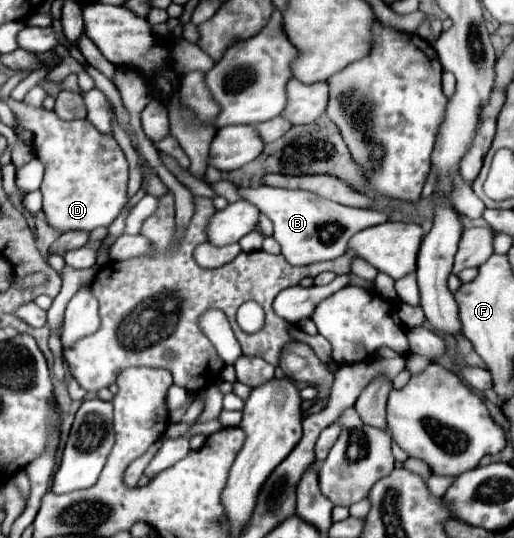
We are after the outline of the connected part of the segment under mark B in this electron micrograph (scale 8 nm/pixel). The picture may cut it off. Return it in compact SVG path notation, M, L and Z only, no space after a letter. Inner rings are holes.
M257 187L257 189L239 189L243 199L259 207L273 221L273 237L281 243L281 253L291 265L309 265L315 261L327 261L341 257L347 251L347 241L353 233L389 221L389 215L379 209L361 209L347 207L323 197L315 197L307 191L291 191L279 187Z

